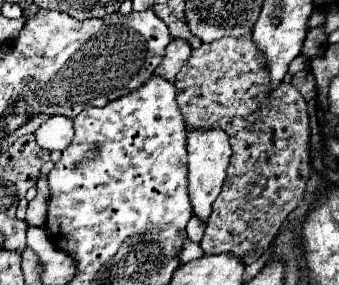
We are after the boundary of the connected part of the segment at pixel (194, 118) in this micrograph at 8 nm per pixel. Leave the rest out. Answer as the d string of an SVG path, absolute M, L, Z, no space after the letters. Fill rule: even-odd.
M225 37L215 43L203 43L193 49L191 59L183 65L175 79L177 105L185 117L187 127L219 127L223 129L233 147L231 163L227 167L227 177L219 197L215 199L215 209L209 215L201 247L205 253L235 253L245 265L251 265L261 257L261 253L271 245L279 233L279 225L287 215L299 205L305 195L305 185L311 173L309 159L309 115L307 103L301 93L291 85L279 85L275 91L269 87L269 73L265 71L265 61L251 37Z

